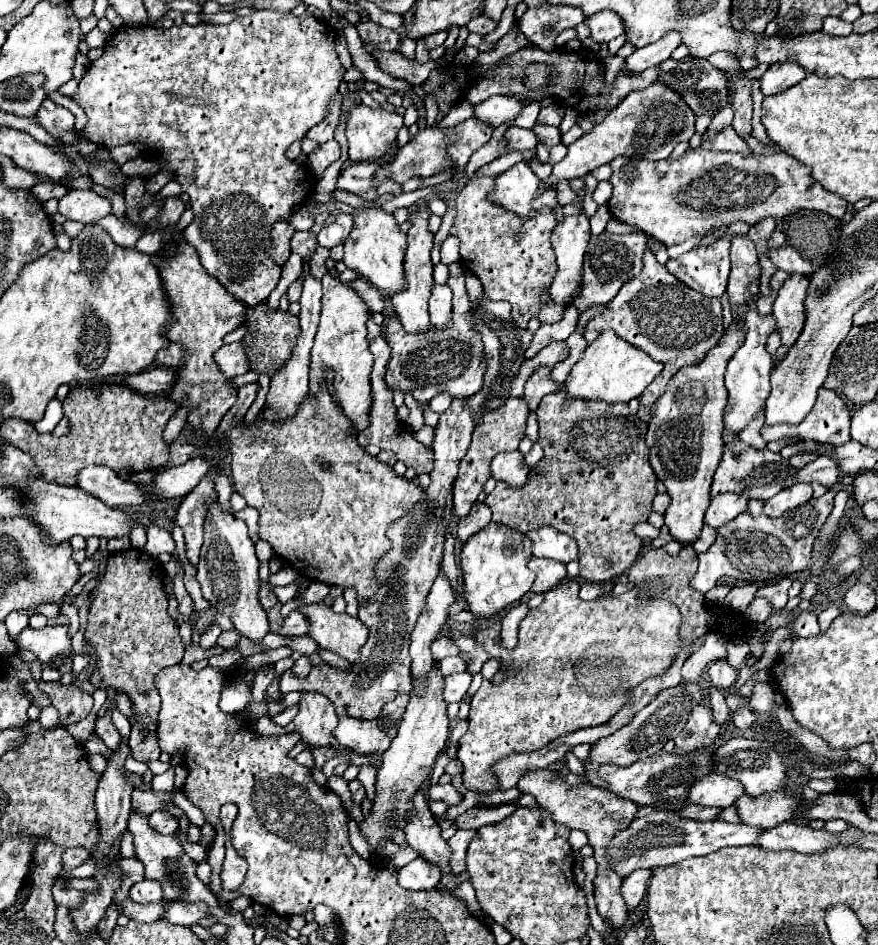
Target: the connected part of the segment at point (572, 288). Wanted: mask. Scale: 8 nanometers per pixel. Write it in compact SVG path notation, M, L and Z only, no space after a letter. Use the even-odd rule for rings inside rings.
M586 215L564 217L552 231L552 245L558 259L558 273L550 287L550 297L560 303L572 299L582 283L582 257L590 239Z

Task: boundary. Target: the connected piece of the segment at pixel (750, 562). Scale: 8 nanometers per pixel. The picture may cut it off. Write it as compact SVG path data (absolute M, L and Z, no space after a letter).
M830 489L826 495L812 498L794 511L784 513L782 517L766 517L764 501L750 499L748 509L744 513L740 513L738 517L734 517L734 521L716 529L718 537L716 537L714 545L706 553L698 555L700 567L698 567L698 573L694 575L694 579L690 581L690 585L700 593L710 591L716 585L716 581L722 577L732 577L732 579L746 581L746 583L768 585L768 583L780 581L784 577L790 577L792 573L806 569L806 565L810 561L812 545L814 545L822 525L826 523L828 515L832 513L834 495L836 495L836 491Z

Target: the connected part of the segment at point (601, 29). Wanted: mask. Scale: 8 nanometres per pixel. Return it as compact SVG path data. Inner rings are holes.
M600 11L592 17L588 17L586 23L590 25L590 37L596 43L608 43L608 41L616 39L618 35L622 35L622 19L616 13Z

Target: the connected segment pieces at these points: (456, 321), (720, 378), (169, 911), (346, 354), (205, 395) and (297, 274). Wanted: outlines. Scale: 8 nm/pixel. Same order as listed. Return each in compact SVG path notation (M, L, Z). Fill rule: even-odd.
M464 275L449 277L447 285L453 294L450 329L434 329L432 325L424 333L406 333L396 315L388 321L384 329L384 339L392 349L384 381L390 389L402 389L406 393L412 393L412 397L420 405L426 405L432 397L440 393L448 393L450 397L470 397L478 393L484 383L484 371L486 371L484 345L480 333L474 329L472 307L464 287Z
M734 321L722 335L720 345L714 347L706 359L698 365L680 369L666 387L666 393L654 403L652 419L646 433L646 445L650 447L650 465L656 477L666 485L672 505L664 513L664 521L674 541L692 545L702 531L704 513L710 503L712 475L722 459L722 429L726 387L724 369L736 349L742 345L744 331Z
M166 901L166 909L162 919L170 921L170 923L178 923L178 925L192 925L198 923L202 917L206 917L208 907L202 903L182 903L182 901Z
M330 273L322 277L324 297L322 297L322 315L318 333L314 337L312 359L310 359L310 395L322 389L324 377L328 369L336 371L334 389L336 397L342 405L344 415L354 423L358 431L368 427L368 411L372 405L372 389L370 389L370 371L372 371L372 353L366 341L366 319L368 319L368 305L362 297L352 291L346 283L338 281Z
M130 177L126 181L124 197L126 197L126 215L134 225L146 227L148 231L162 231L164 233L162 247L168 241L174 243L174 257L164 257L162 255L164 251L158 251L156 253L158 259L154 259L154 265L158 267L164 291L168 295L168 303L172 307L172 317L174 317L172 323L166 325L166 337L170 341L178 341L186 349L186 361L178 368L174 391L168 397L174 399L178 405L196 405L196 409L188 415L188 421L182 429L182 435L170 445L170 461L164 465L164 469L168 469L168 467L182 465L188 459L192 459L194 455L198 455L196 451L202 451L206 447L206 441L208 441L206 437L210 437L214 433L214 429L218 427L218 423L222 421L226 411L236 403L236 389L220 373L212 355L216 349L222 347L224 335L242 325L246 307L240 301L236 301L218 283L216 277L206 273L206 269L200 265L198 251L184 241L182 231L170 231L170 225L176 225L182 211L186 209L184 201L180 197L160 199L156 195L150 195L146 191L146 179L144 177ZM152 203L162 205L162 211L158 213L158 217L154 221L142 223L140 213L144 207L148 207ZM194 431L198 431L196 439L192 439Z
M291 253L288 261L286 261L286 265L282 267L282 277L280 277L280 281L278 281L278 285L276 285L276 289L270 293L270 297L268 297L268 305L270 307L278 307L278 299L286 293L286 289L290 287L290 283L294 283L296 279L300 279L302 277L302 257L298 257L296 253Z

